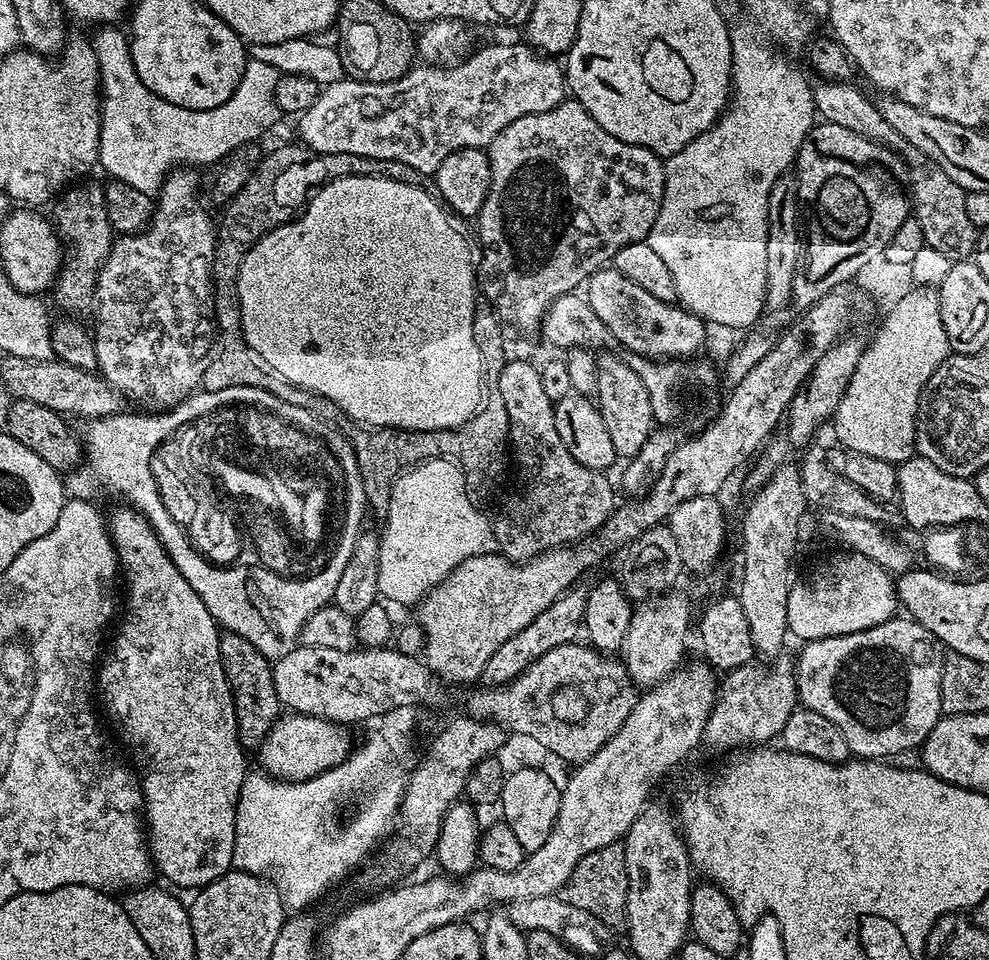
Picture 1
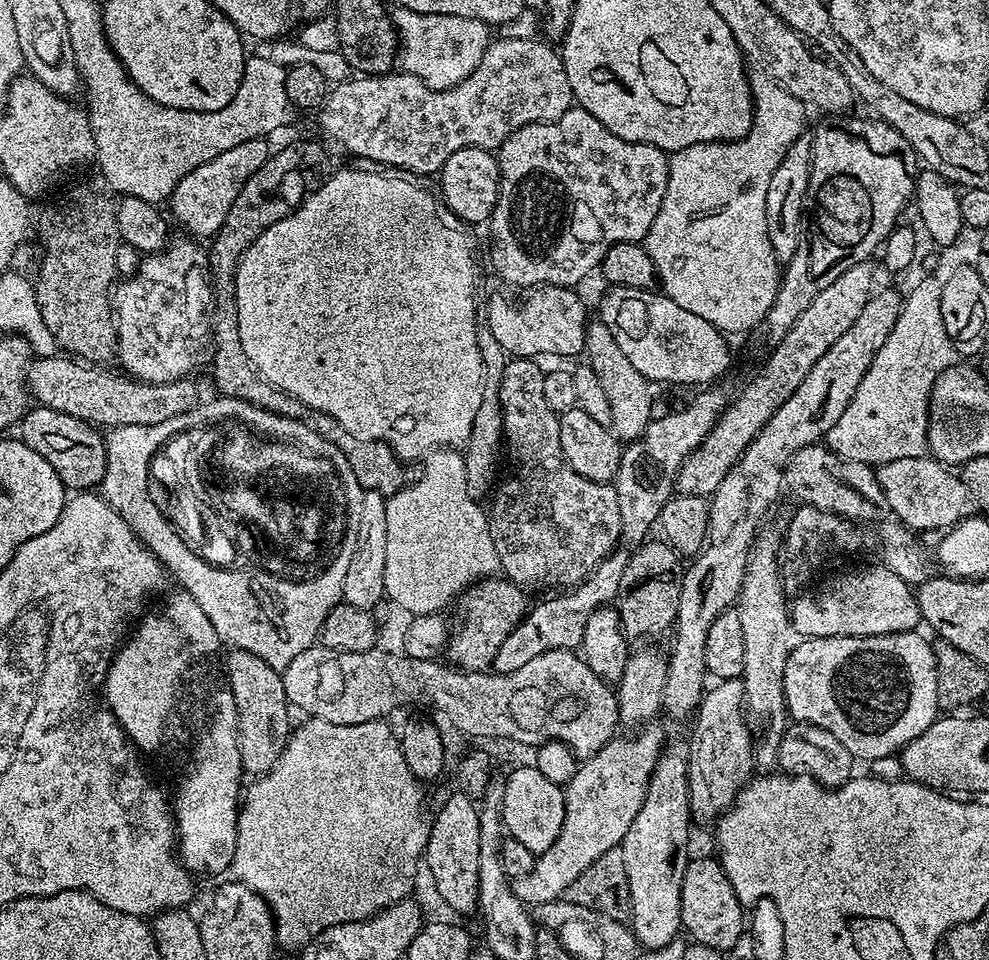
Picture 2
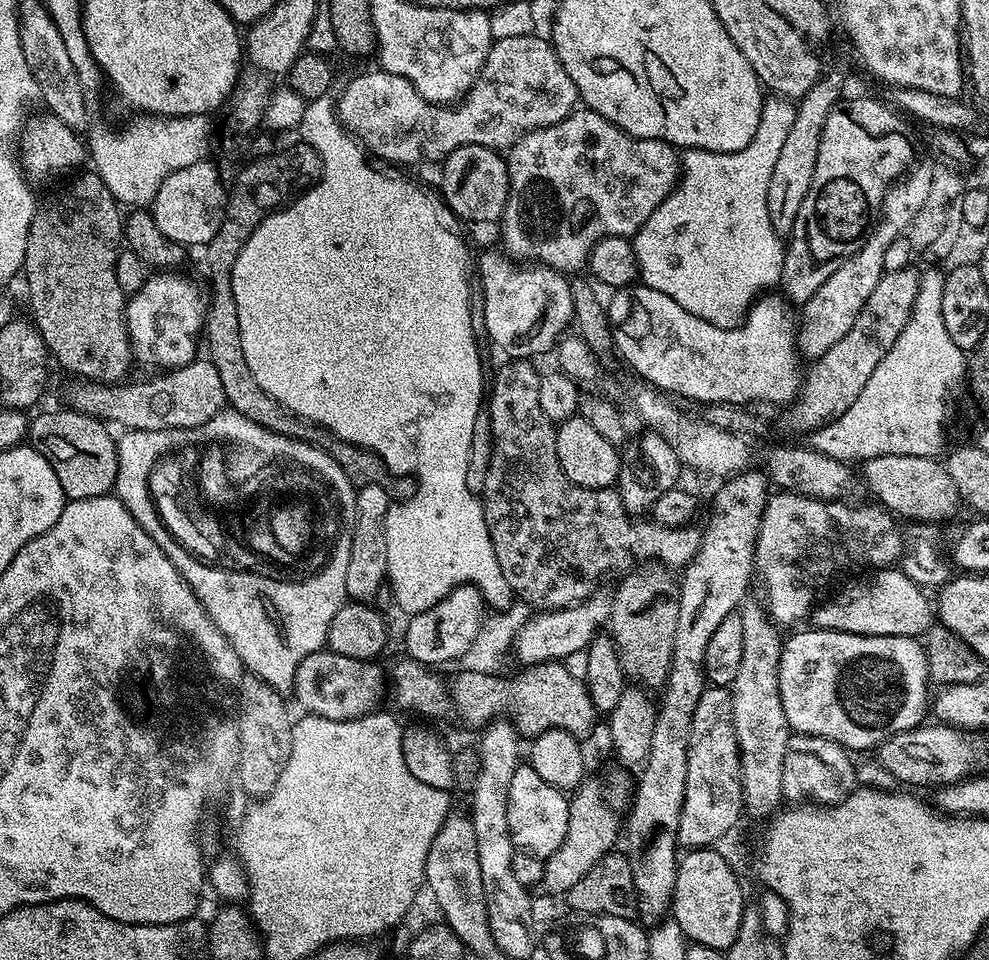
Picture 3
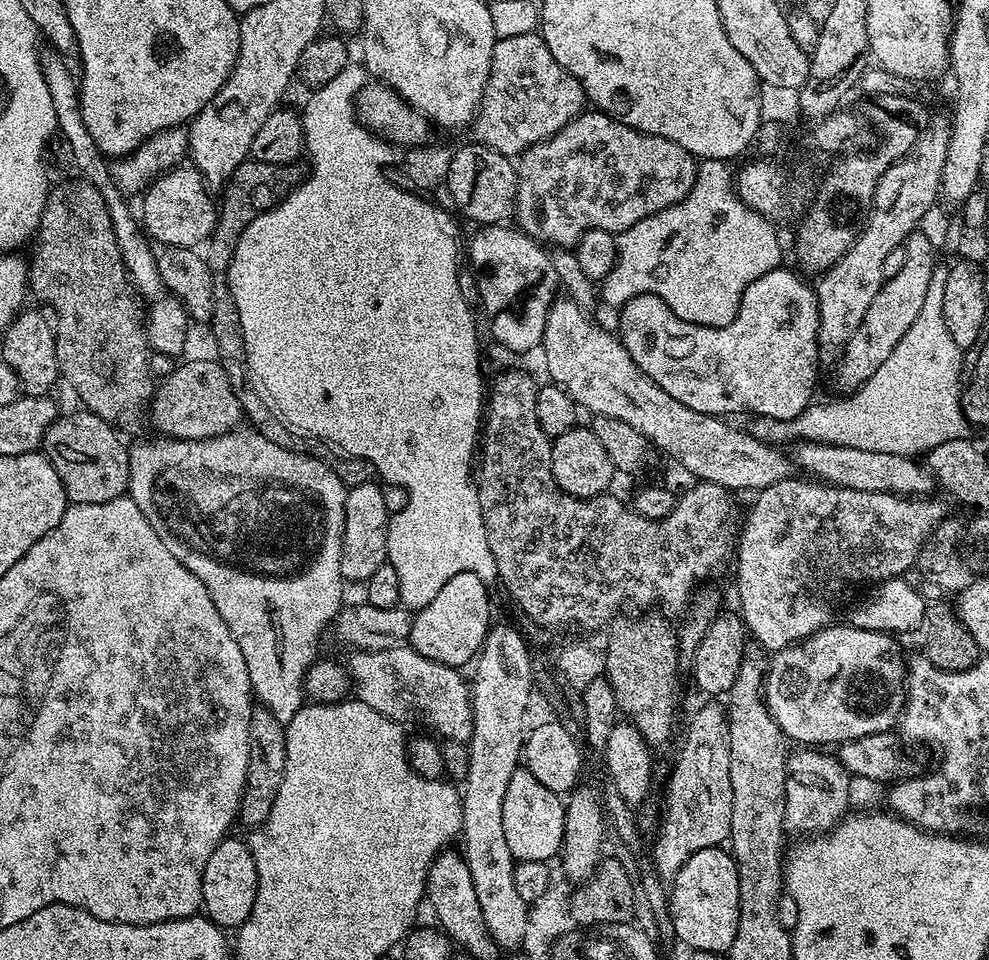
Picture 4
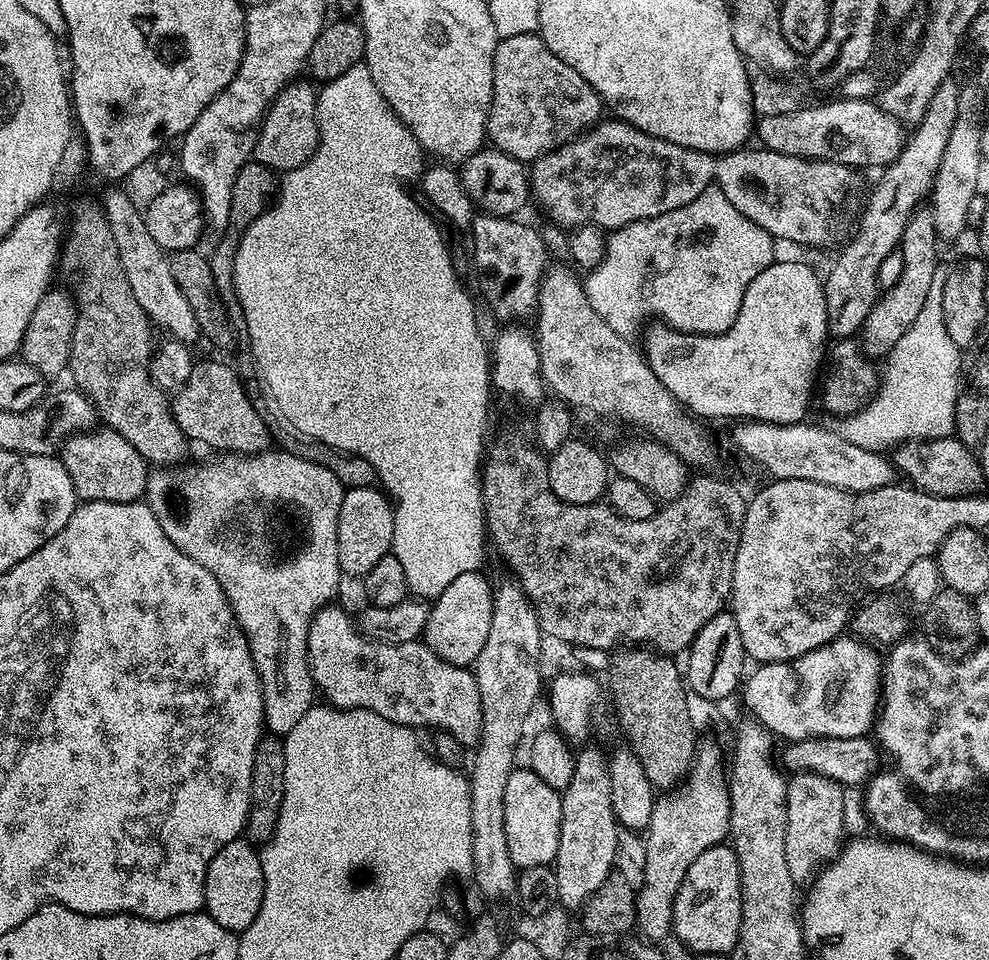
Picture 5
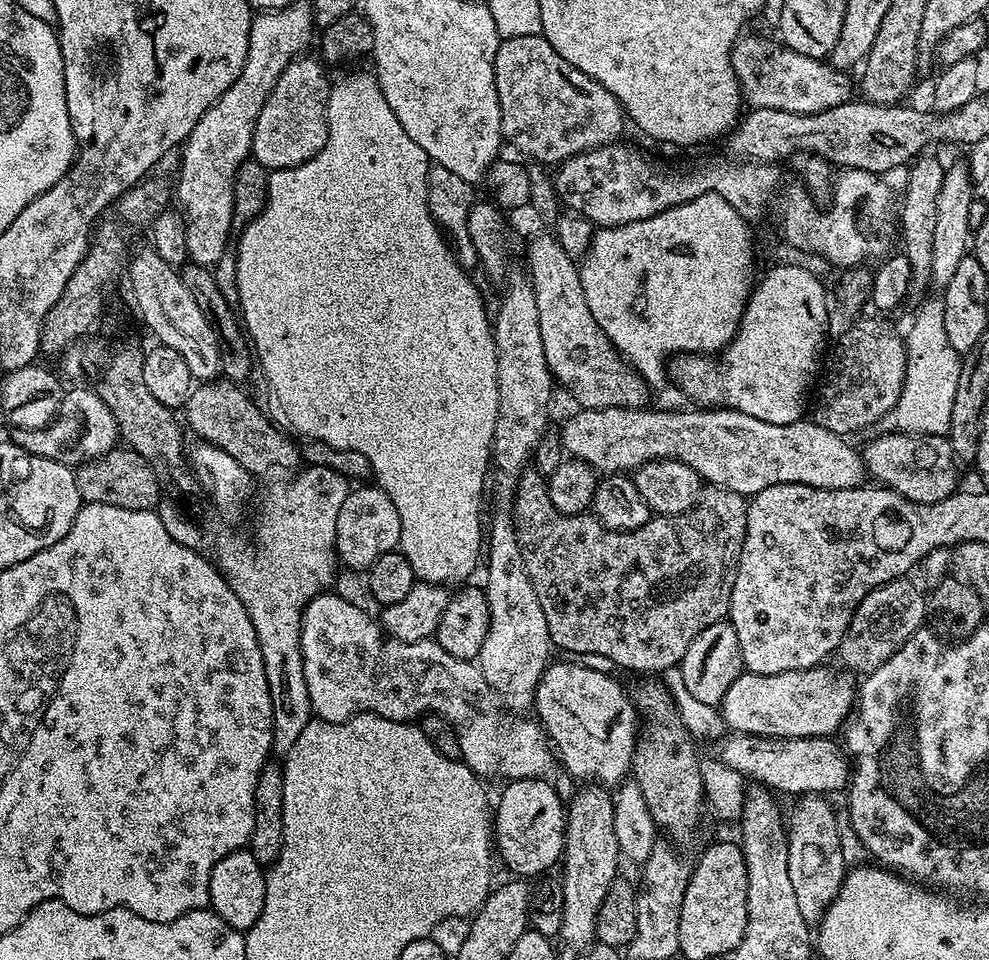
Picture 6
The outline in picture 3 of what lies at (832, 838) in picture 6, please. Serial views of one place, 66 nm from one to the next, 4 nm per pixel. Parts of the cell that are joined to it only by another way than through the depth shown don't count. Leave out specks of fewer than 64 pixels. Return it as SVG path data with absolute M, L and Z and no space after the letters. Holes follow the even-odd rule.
M792 734L788 737L786 758L782 758L783 799L788 802L815 802L821 806L840 804L855 792L856 767L847 748L821 736Z

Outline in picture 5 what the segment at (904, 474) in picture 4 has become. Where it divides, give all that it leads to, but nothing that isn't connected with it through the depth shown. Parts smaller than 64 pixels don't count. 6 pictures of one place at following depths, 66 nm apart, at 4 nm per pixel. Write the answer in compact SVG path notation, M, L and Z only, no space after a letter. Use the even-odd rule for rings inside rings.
M740 422L735 425L732 440L736 448L752 464L769 472L772 480L805 480L822 482L847 492L869 492L897 483L895 463L885 453L862 450L854 442L846 442L839 431L819 428L816 424L762 424Z

